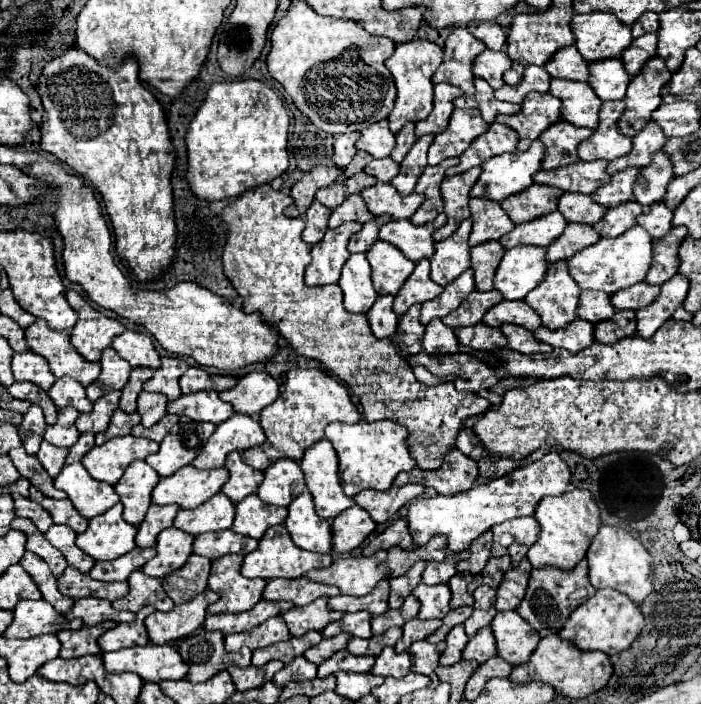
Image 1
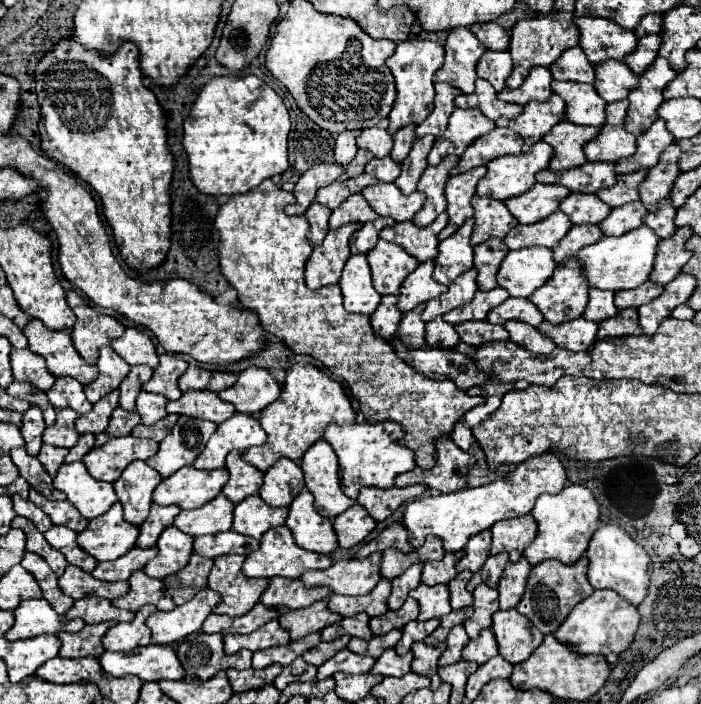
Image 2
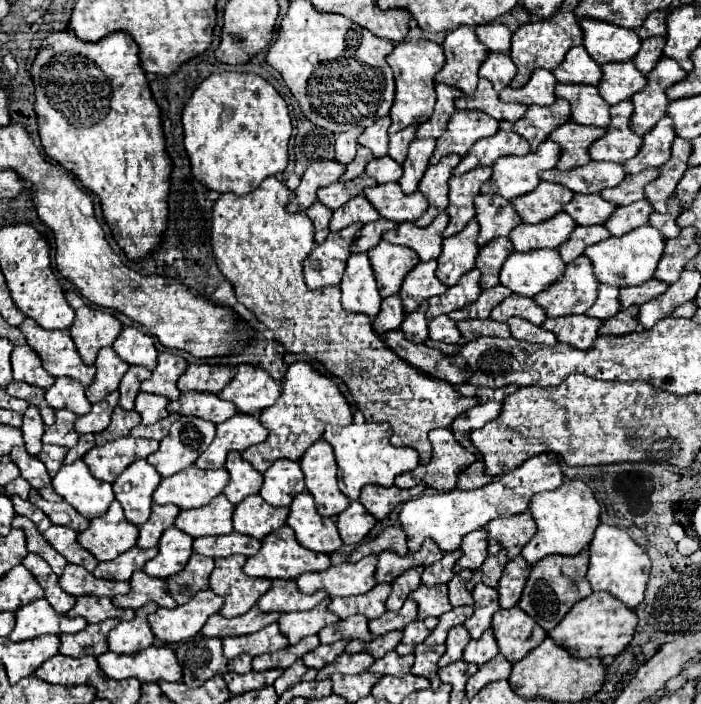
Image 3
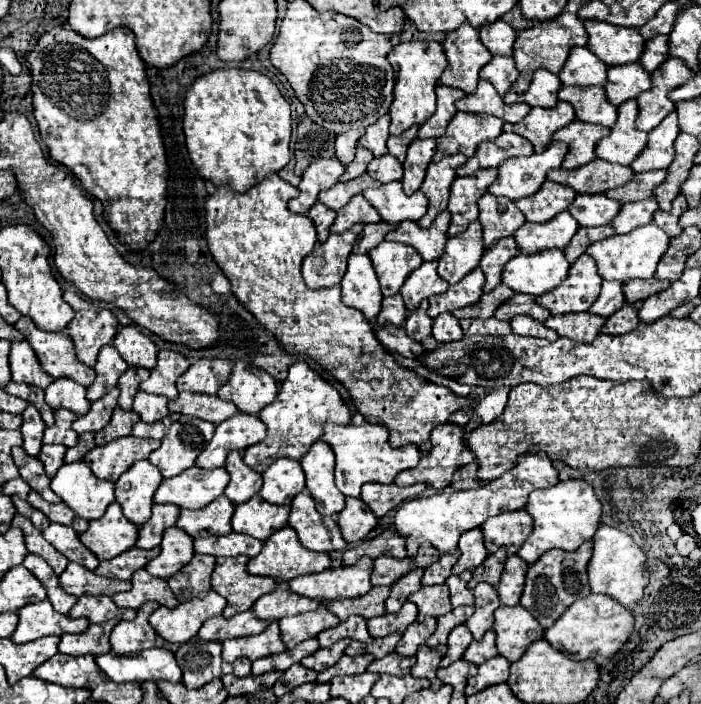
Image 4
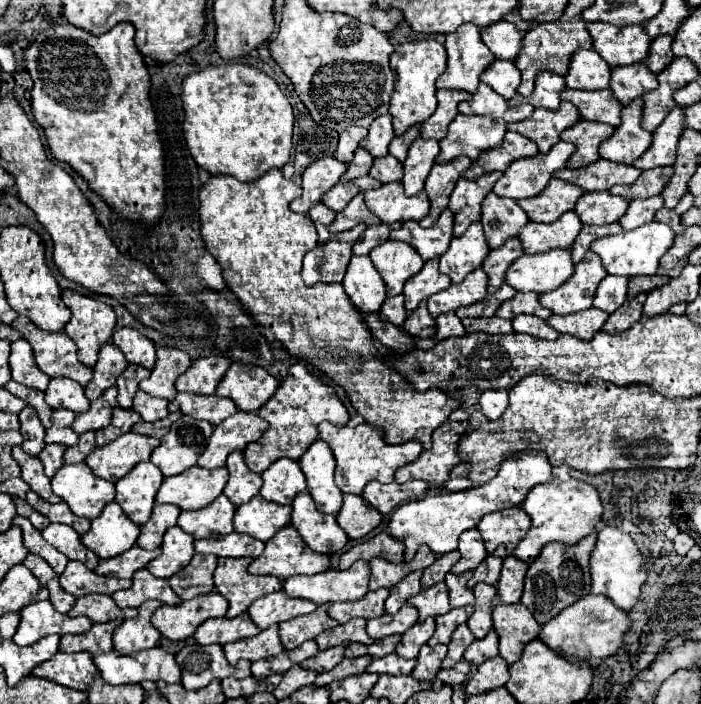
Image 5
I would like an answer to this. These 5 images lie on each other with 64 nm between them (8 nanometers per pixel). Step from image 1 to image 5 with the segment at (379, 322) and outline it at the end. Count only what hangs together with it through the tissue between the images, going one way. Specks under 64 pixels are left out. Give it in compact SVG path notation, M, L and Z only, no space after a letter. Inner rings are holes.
M400 294L400 296L386 298L378 314L380 314L384 320L392 322L394 326L402 326L404 320L406 320L406 316L408 316L408 312L406 312L406 308L404 308L404 296Z

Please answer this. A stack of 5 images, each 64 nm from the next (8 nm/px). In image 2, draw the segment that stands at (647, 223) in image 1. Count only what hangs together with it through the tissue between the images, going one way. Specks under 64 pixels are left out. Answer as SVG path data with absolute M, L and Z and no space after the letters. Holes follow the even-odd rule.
M664 198L664 200L660 200L658 210L656 212L648 212L648 216L644 216L642 222L648 228L652 228L658 238L666 238L666 236L672 236L676 232L674 216L676 216L676 210L672 208L670 200Z

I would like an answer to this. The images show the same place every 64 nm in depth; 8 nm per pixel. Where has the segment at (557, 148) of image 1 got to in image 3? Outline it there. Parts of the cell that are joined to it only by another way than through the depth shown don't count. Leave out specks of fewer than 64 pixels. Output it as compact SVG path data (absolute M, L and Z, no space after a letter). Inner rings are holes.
M566 122L558 126L548 140L556 142L560 146L560 162L556 168L560 170L572 170L576 166L584 166L590 162L588 148L594 140L598 140L606 128L596 128L596 126L582 126L576 122Z

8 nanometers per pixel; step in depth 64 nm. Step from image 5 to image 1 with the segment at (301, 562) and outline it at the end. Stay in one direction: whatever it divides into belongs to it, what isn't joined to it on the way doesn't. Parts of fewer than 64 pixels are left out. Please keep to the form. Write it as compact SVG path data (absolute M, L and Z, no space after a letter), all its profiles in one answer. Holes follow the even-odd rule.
M284 524L280 526L272 526L266 530L266 534L260 538L258 548L250 554L244 556L244 564L242 564L242 574L246 578L264 578L264 580L272 580L272 578L300 578L306 572L314 570L314 568L326 568L332 564L332 556L330 554L316 554L316 552L308 552L298 548L288 530L284 528Z

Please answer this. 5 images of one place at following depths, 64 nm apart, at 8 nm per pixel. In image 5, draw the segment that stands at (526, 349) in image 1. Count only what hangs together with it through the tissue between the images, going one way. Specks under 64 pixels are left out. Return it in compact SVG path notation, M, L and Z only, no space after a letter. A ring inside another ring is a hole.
M530 314L516 316L512 320L512 326L514 326L514 332L520 332L520 334L530 334L530 336L544 338L544 340L556 340L558 338L556 330L552 330L544 320L530 316Z

